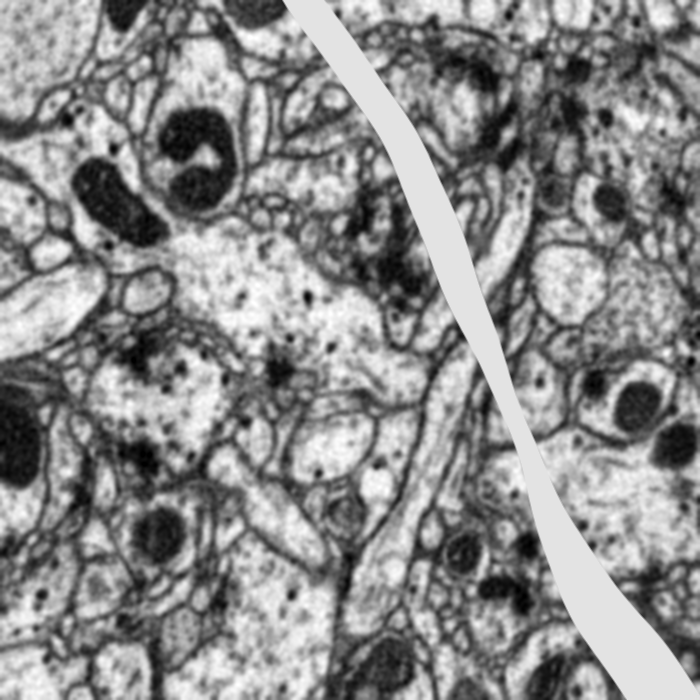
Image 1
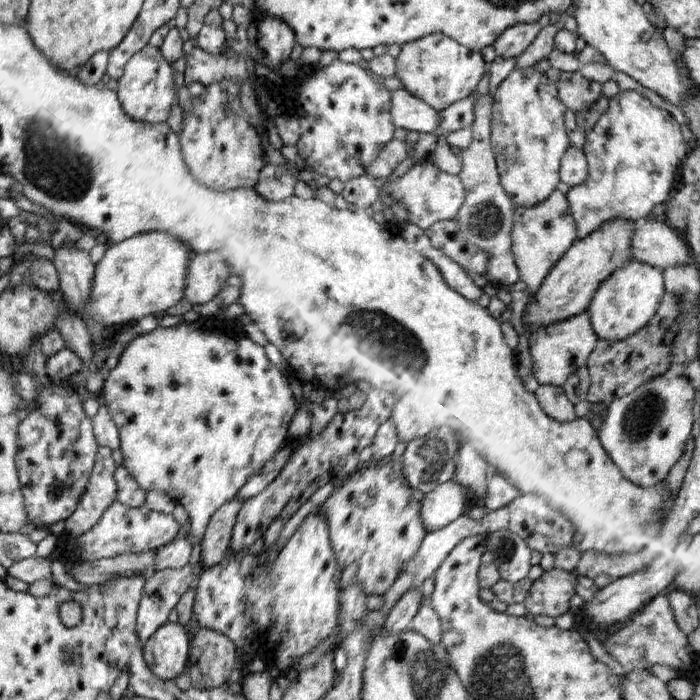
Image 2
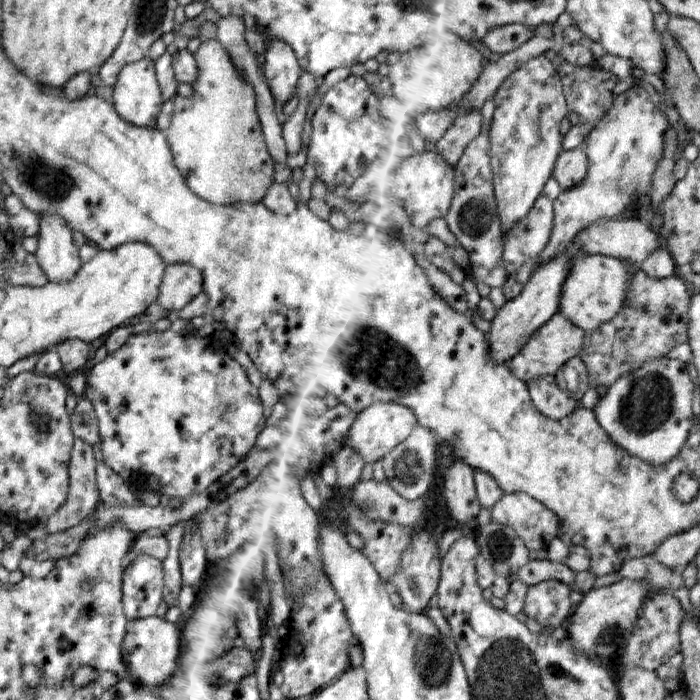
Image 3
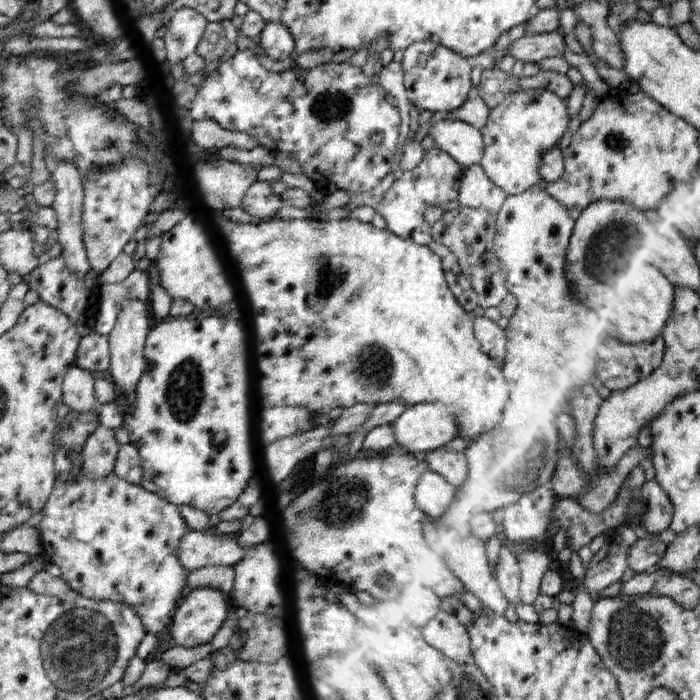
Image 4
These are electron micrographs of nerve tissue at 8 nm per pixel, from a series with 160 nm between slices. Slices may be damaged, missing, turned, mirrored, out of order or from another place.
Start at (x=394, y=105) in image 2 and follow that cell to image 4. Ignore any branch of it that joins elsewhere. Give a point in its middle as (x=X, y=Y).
(x=463, y=142)

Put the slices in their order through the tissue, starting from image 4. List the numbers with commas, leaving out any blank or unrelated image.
4, 2, 3, 1

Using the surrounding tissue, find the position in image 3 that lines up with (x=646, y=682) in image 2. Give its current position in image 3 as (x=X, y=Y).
(x=651, y=686)

